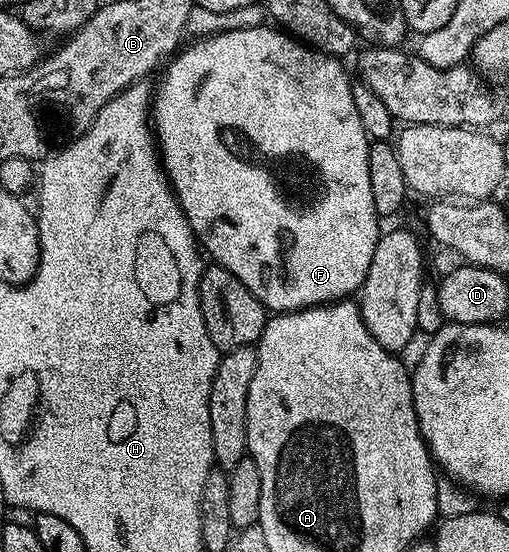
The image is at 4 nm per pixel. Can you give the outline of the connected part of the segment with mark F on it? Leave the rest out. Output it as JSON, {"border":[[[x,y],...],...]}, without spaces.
{"border":[[[262,26],[262,27],[259,27],[259,28],[236,28],[236,29],[235,29],[235,30],[231,30],[231,31],[230,31],[230,32],[219,32],[219,33],[216,33],[216,34],[209,34],[209,35],[206,35],[206,36],[205,36],[205,37],[204,37],[204,38],[197,38],[197,39],[194,39],[194,40],[197,40],[197,41],[195,41],[195,42],[194,42],[194,44],[193,44],[193,45],[191,45],[191,46],[190,46],[190,48],[185,48],[185,47],[182,47],[182,48],[181,48],[181,49],[180,49],[180,51],[178,51],[178,52],[177,52],[177,53],[176,53],[176,55],[174,55],[174,56],[173,56],[173,57],[172,57],[172,59],[170,59],[170,60],[169,60],[169,61],[168,61],[168,64],[169,64],[169,63],[170,63],[170,64],[169,64],[169,69],[167,69],[167,70],[166,70],[166,72],[165,72],[165,77],[163,77],[163,78],[162,78],[162,80],[161,80],[161,85],[159,85],[159,86],[158,86],[158,88],[157,88],[157,92],[156,92],[156,88],[155,88],[155,95],[154,95],[154,96],[153,96],[153,97],[152,97],[152,100],[151,100],[151,124],[152,124],[152,127],[153,127],[153,128],[154,128],[154,129],[155,129],[155,144],[156,144],[156,147],[157,147],[157,148],[158,148],[158,149],[159,149],[159,163],[160,163],[160,165],[161,165],[161,167],[162,167],[162,169],[163,169],[163,171],[164,171],[164,173],[165,173],[165,175],[166,175],[166,176],[168,176],[168,177],[169,177],[169,185],[171,185],[171,187],[173,187],[173,193],[175,193],[175,194],[176,194],[176,195],[177,195],[177,201],[178,201],[178,202],[179,202],[179,206],[180,206],[180,207],[181,207],[181,209],[182,209],[182,210],[183,210],[183,214],[184,214],[184,215],[185,215],[185,217],[186,217],[186,218],[187,218],[187,222],[188,222],[188,223],[189,223],[189,225],[190,225],[190,226],[191,226],[191,230],[192,230],[192,231],[193,231],[193,235],[194,235],[194,236],[196,236],[196,238],[197,238],[197,243],[198,243],[198,245],[200,245],[200,247],[201,247],[201,248],[202,248],[202,249],[204,249],[204,251],[205,251],[205,252],[206,252],[206,253],[207,253],[207,256],[208,256],[208,252],[207,252],[207,251],[209,251],[209,256],[210,256],[210,257],[209,257],[209,256],[208,256],[208,259],[209,259],[209,260],[210,260],[210,261],[212,261],[212,263],[214,263],[214,264],[222,264],[222,266],[223,266],[223,267],[225,267],[225,268],[226,268],[226,269],[227,269],[227,270],[231,270],[231,274],[235,274],[235,278],[239,278],[239,282],[243,282],[243,286],[247,286],[247,290],[251,290],[251,294],[255,294],[255,298],[259,298],[259,302],[260,302],[260,303],[261,303],[261,304],[263,304],[263,305],[265,305],[265,307],[266,307],[266,309],[268,309],[268,311],[269,311],[269,312],[270,312],[270,313],[273,313],[273,314],[280,314],[280,313],[282,313],[282,312],[299,312],[299,311],[301,311],[301,309],[303,309],[303,308],[316,308],[316,307],[317,307],[317,305],[319,305],[319,304],[327,304],[327,303],[330,303],[330,302],[332,302],[332,301],[334,301],[334,300],[343,300],[343,299],[346,299],[346,298],[349,298],[349,297],[352,297],[352,296],[353,296],[353,295],[354,295],[354,293],[356,293],[356,292],[357,292],[357,291],[358,291],[358,289],[360,289],[360,287],[361,287],[361,284],[362,284],[362,283],[363,283],[363,282],[364,282],[364,280],[365,280],[365,279],[366,279],[366,278],[367,278],[367,274],[368,274],[368,273],[369,273],[369,267],[370,267],[370,266],[371,266],[371,254],[375,254],[375,246],[376,246],[376,245],[377,245],[377,241],[378,241],[378,239],[379,239],[379,231],[378,231],[378,232],[377,232],[377,223],[379,223],[379,217],[378,217],[378,214],[377,214],[377,211],[376,211],[376,210],[375,210],[375,200],[374,200],[374,199],[373,199],[373,198],[371,198],[371,174],[370,174],[370,173],[369,173],[369,167],[368,167],[368,166],[367,166],[367,158],[368,158],[368,157],[369,157],[369,146],[370,146],[370,143],[371,143],[371,141],[370,141],[370,139],[369,139],[369,137],[368,137],[368,136],[366,136],[366,135],[365,135],[365,131],[364,131],[364,130],[363,130],[363,122],[359,122],[359,110],[355,110],[355,98],[354,98],[354,97],[353,97],[353,84],[352,84],[352,83],[351,83],[351,79],[350,79],[350,80],[349,80],[349,76],[348,76],[348,74],[347,74],[347,73],[345,73],[345,68],[344,68],[344,66],[343,66],[343,65],[341,65],[341,64],[344,64],[344,63],[342,63],[342,61],[341,61],[341,60],[340,60],[340,59],[338,59],[338,57],[335,57],[335,56],[327,56],[327,55],[325,55],[325,53],[323,53],[323,52],[318,52],[318,51],[316,51],[316,50],[314,50],[314,49],[312,49],[312,48],[310,48],[310,47],[308,47],[308,46],[306,46],[306,45],[305,45],[305,44],[304,44],[304,43],[302,43],[302,41],[300,41],[300,40],[298,40],[298,39],[296,39],[296,38],[294,38],[294,37],[292,37],[292,36],[290,36],[290,35],[288,35],[288,34],[286,34],[286,33],[285,33],[285,32],[284,32],[284,31],[281,31],[281,30],[278,30],[278,29],[277,29],[277,28],[276,28],[276,27],[273,27],[273,26]]]}

